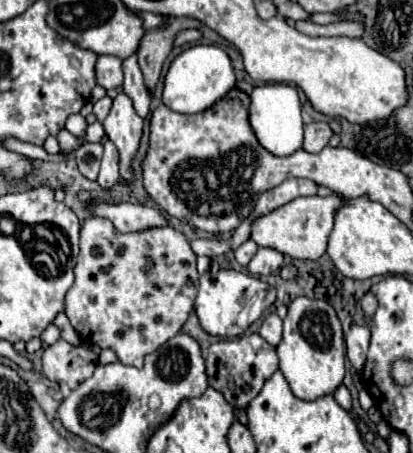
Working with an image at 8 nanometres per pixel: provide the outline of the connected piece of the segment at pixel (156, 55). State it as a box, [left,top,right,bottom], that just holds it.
[138,17,200,93]

